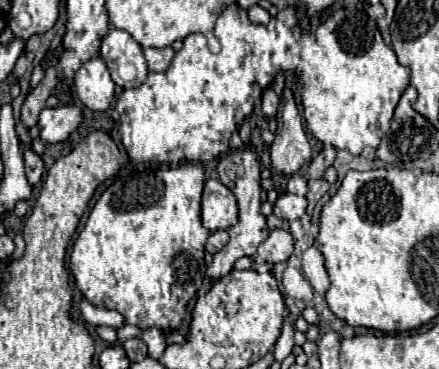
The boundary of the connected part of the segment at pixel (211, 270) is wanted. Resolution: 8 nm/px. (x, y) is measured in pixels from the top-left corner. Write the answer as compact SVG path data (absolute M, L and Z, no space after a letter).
M249 142L241 144L241 148L231 150L227 156L223 156L217 164L217 174L221 178L221 182L231 188L231 192L237 198L239 204L239 222L235 226L231 226L229 232L229 242L227 246L213 254L211 264L207 264L207 278L211 278L211 282L227 276L233 270L233 264L243 258L243 256L253 256L259 248L259 244L263 244L269 236L269 228L267 228L267 220L261 214L261 158L259 154L251 148Z

